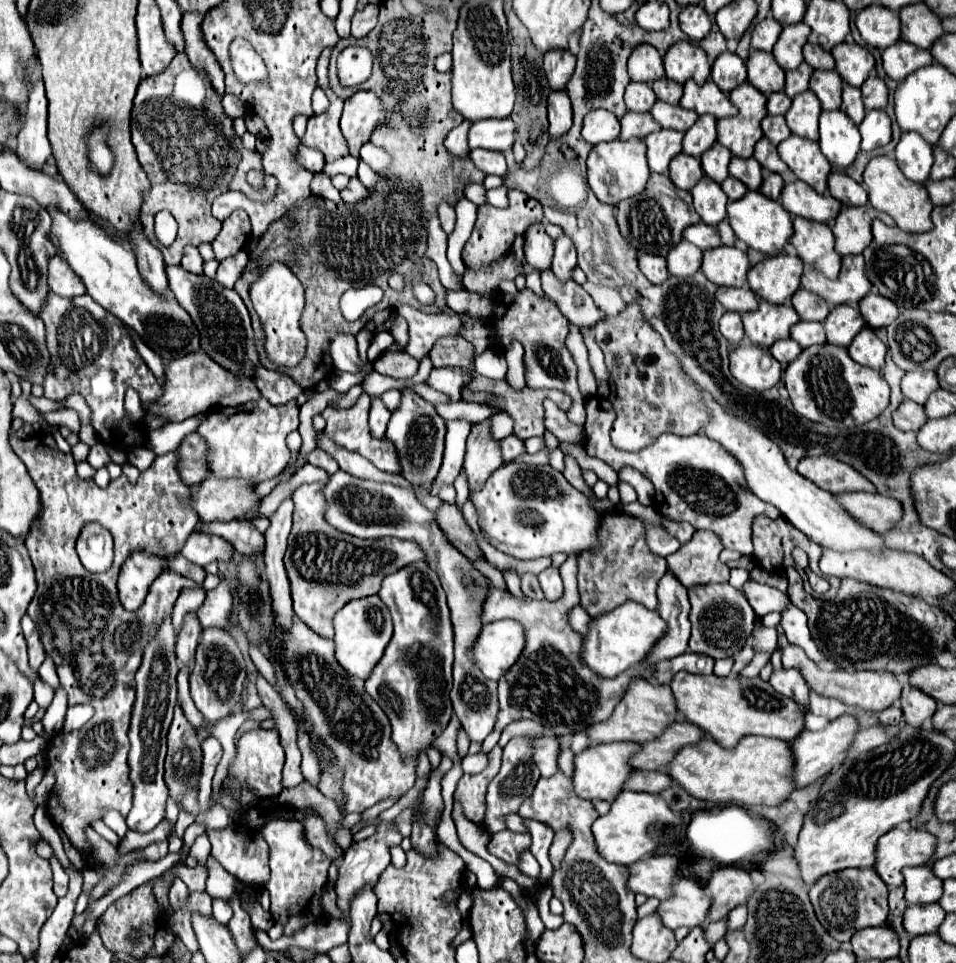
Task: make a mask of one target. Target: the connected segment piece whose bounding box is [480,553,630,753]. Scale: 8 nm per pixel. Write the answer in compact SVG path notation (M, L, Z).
M578 553L568 555L566 563L560 567L564 579L564 597L550 603L550 601L532 601L532 599L518 599L506 589L498 589L488 581L488 595L482 603L480 619L482 623L496 621L496 619L514 619L524 627L526 645L518 661L508 669L506 675L498 681L498 697L500 697L500 713L496 729L484 739L480 753L488 753L500 739L502 729L520 719L532 719L546 727L556 737L570 735L590 727L592 723L606 721L618 699L622 699L626 691L626 683L630 679L604 679L594 675L582 663L582 635L572 631L568 625L568 609L578 603L578 589L576 589L576 567Z

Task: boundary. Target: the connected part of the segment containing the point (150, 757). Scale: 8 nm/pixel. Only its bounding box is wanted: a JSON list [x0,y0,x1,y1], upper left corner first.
[126,619,176,833]

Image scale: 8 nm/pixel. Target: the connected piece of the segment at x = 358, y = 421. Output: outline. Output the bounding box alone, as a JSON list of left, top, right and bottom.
[322,393,400,473]

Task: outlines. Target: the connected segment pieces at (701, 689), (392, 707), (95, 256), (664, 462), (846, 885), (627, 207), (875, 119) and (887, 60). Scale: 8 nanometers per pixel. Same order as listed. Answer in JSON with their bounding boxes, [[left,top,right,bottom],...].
[[670,671,804,749],[364,563,454,759],[48,207,200,359],[584,397,780,557],[810,869,888,943],[618,173,700,257],[860,109,892,151],[882,41,934,83]]

